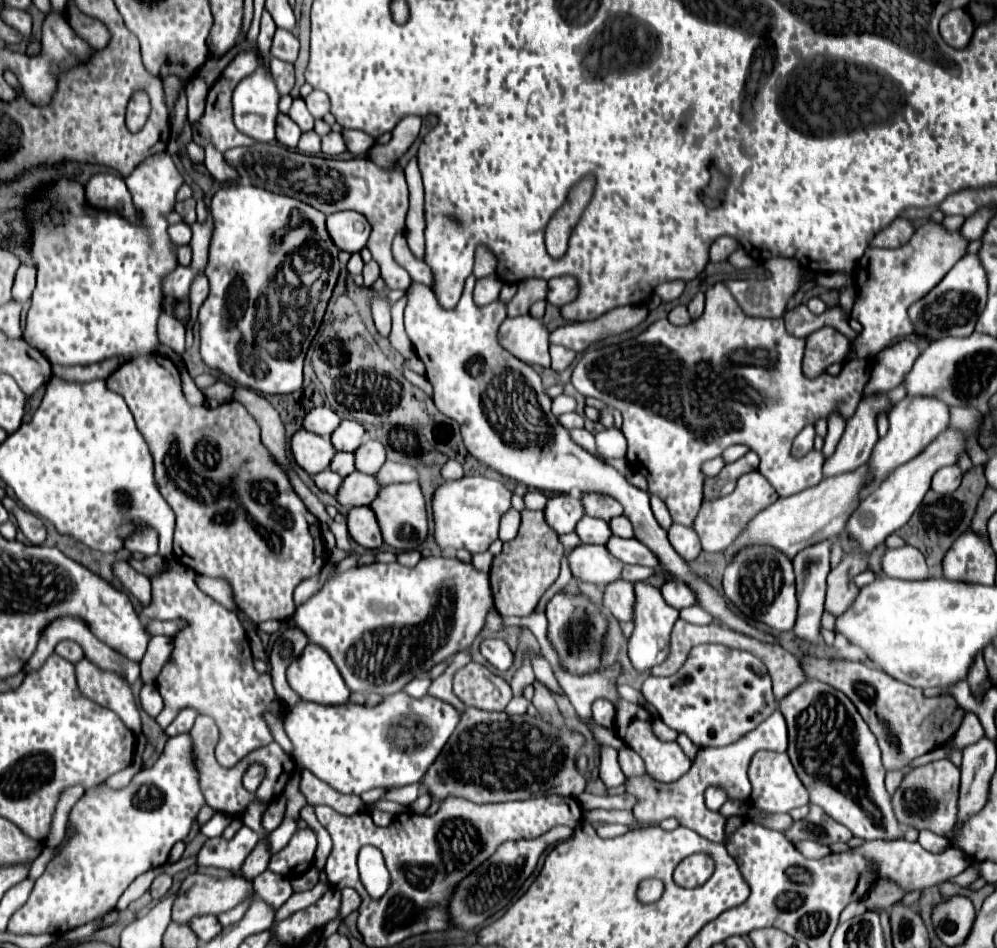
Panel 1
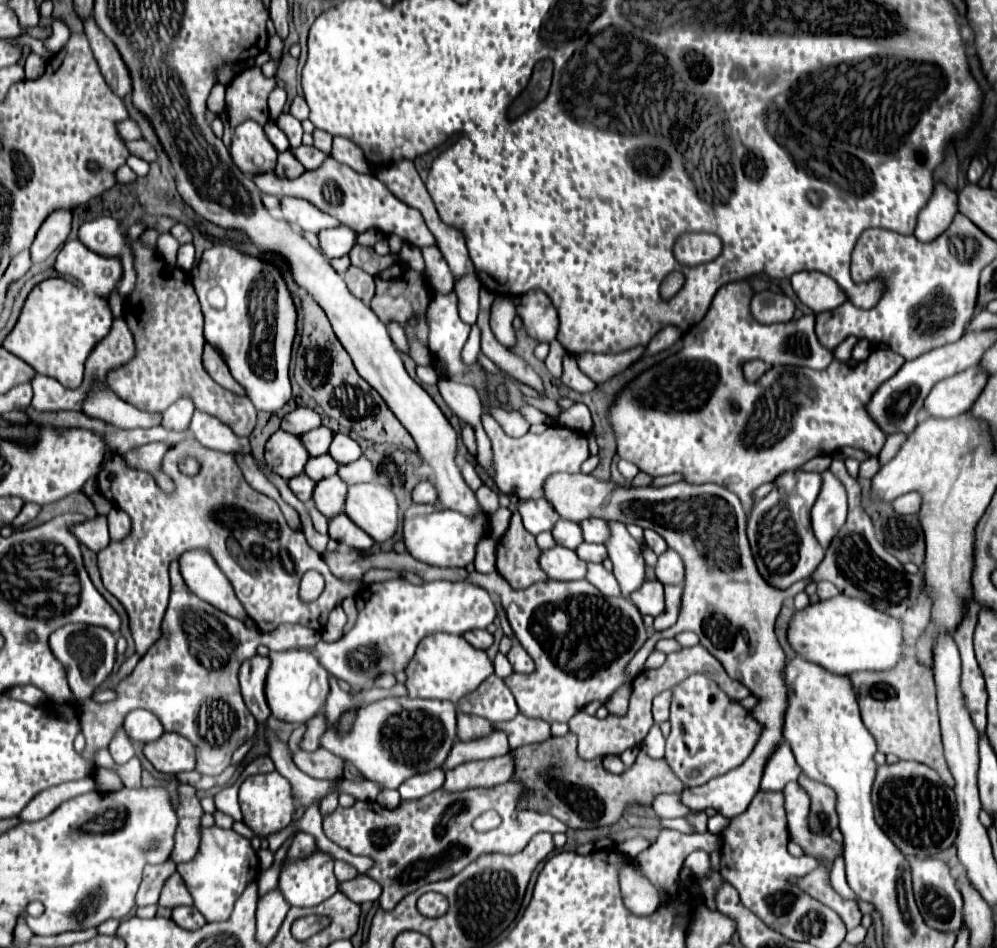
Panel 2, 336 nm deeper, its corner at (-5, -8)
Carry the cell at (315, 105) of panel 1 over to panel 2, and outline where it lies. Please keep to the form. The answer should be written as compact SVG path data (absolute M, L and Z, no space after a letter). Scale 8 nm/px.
M296 96L296 98L292 100L290 114L292 114L292 116L296 116L298 120L304 120L304 118L308 118L308 104L306 104L306 100L304 100L302 96Z

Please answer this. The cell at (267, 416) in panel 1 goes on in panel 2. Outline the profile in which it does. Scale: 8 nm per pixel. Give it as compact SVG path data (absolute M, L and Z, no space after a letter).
M210 344L204 346L204 356L202 356L202 360L204 360L206 372L208 372L220 386L224 386L224 388L228 388L228 390L232 390L232 392L236 392L236 394L244 394L244 390L242 390L242 388L236 384L236 380L232 378L232 374L230 374L230 370L228 370L226 362L222 360L222 356L220 356Z

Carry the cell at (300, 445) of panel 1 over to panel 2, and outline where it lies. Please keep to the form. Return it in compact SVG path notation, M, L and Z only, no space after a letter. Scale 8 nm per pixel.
M278 430L266 442L264 458L266 458L266 464L272 472L282 476L284 480L290 480L290 478L304 472L304 464L308 462L310 456L298 436Z

